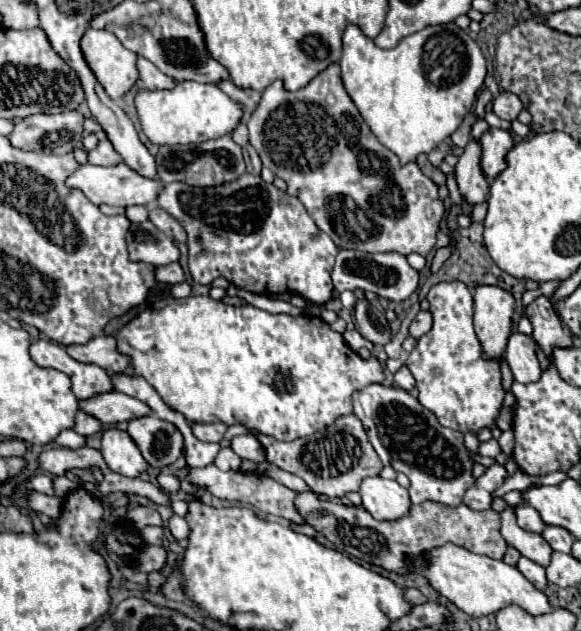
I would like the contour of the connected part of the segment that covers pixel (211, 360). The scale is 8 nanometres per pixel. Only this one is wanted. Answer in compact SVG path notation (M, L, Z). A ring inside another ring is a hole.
M166 297L166 299L158 299L152 305L148 305L144 311L140 311L130 323L126 323L116 335L116 347L118 353L130 357L134 375L144 377L162 397L162 401L172 407L174 411L180 411L184 417L202 417L202 423L212 423L212 421L222 421L226 425L234 425L234 423L242 423L248 429L256 429L264 435L270 435L274 439L280 441L292 441L304 435L312 435L318 429L324 429L328 425L334 423L336 417L340 415L348 415L352 413L352 393L370 385L370 383L382 383L384 375L382 375L382 365L378 359L370 357L370 359L360 359L358 353L354 353L342 339L340 333L332 331L328 327L328 323L324 323L320 317L292 317L292 315L272 315L268 311L256 309L254 305L226 305L224 301L216 301L212 297L184 297L184 299L174 299L174 297Z

